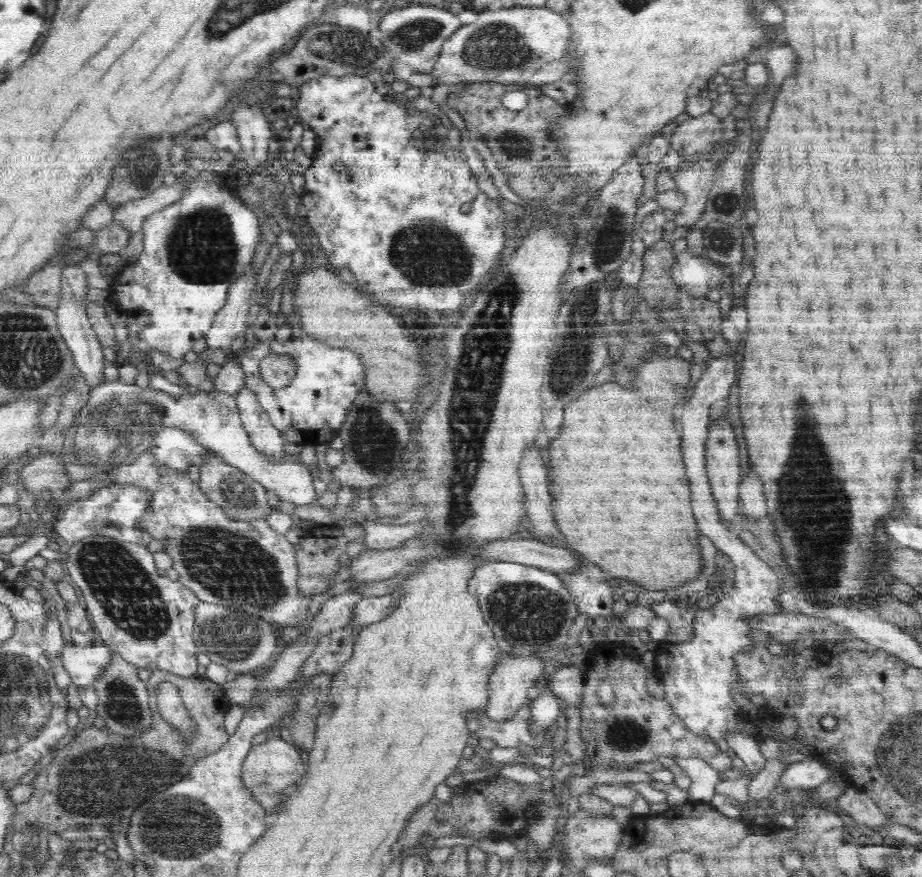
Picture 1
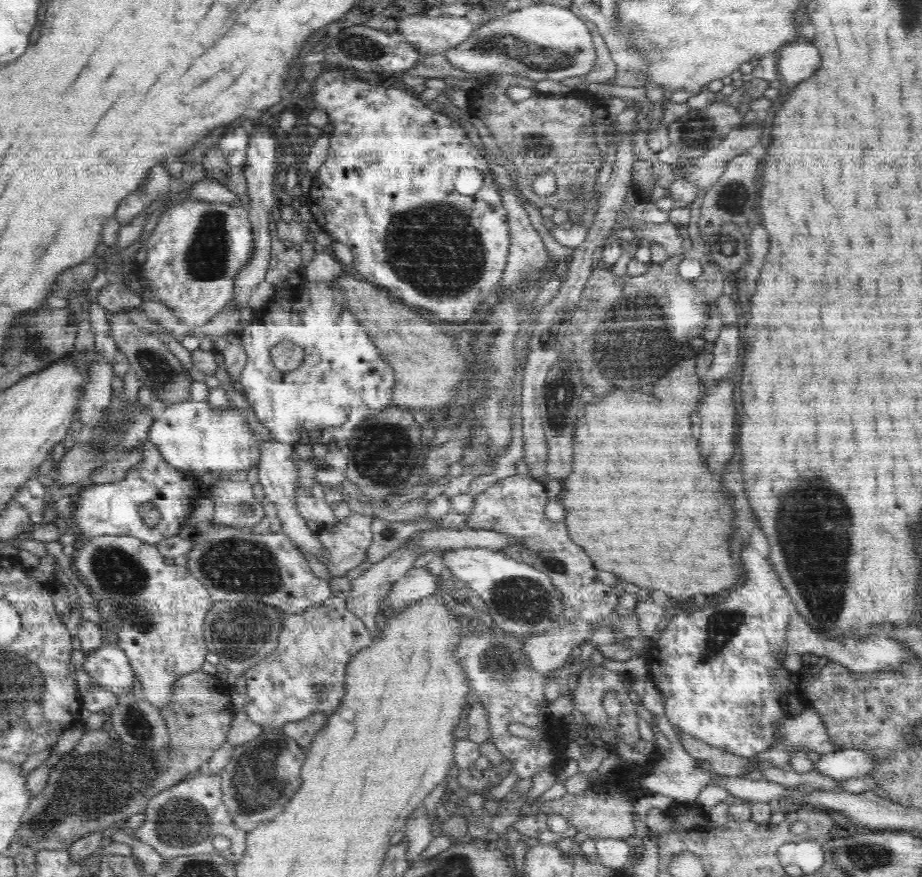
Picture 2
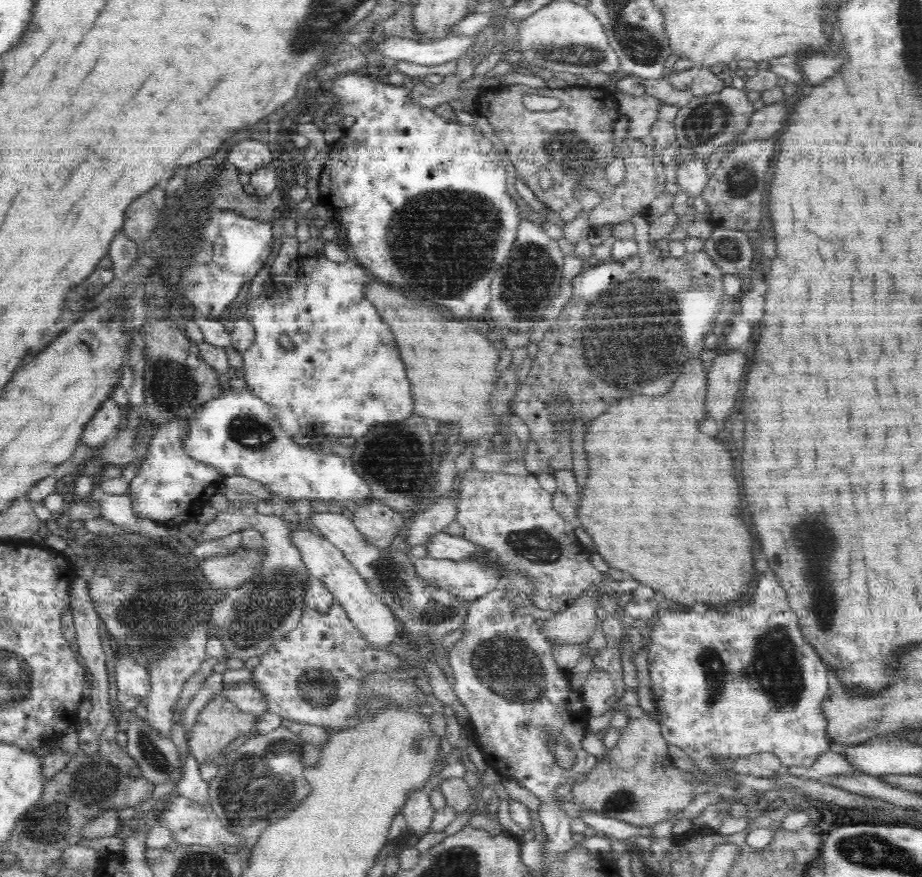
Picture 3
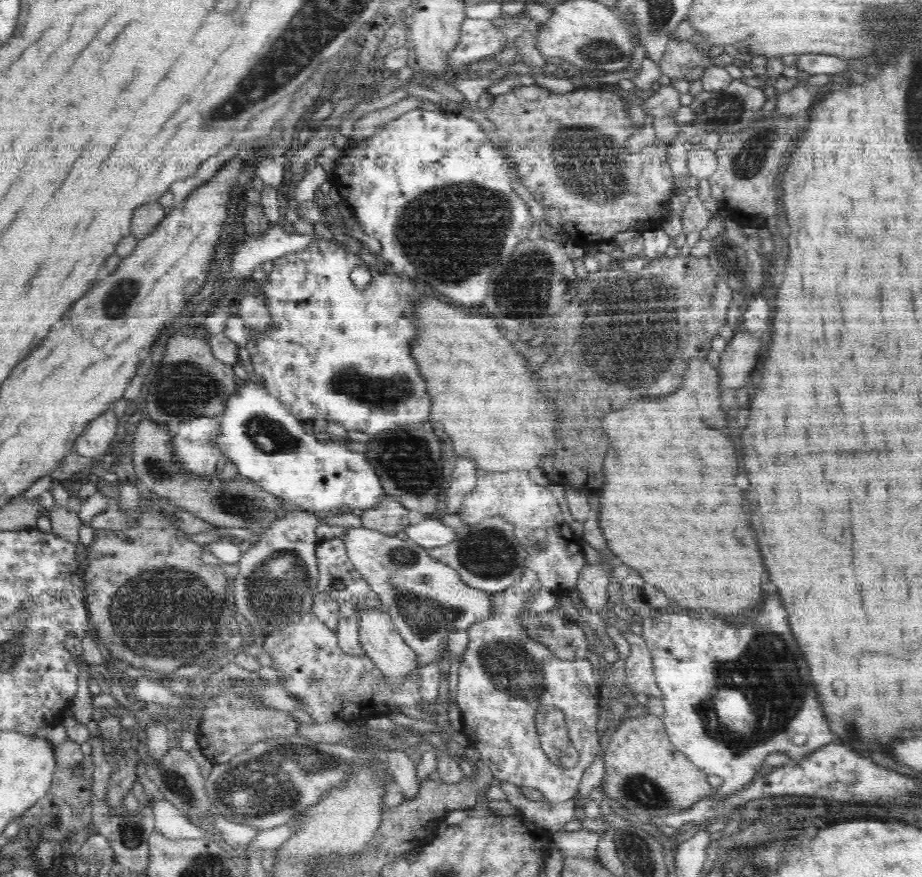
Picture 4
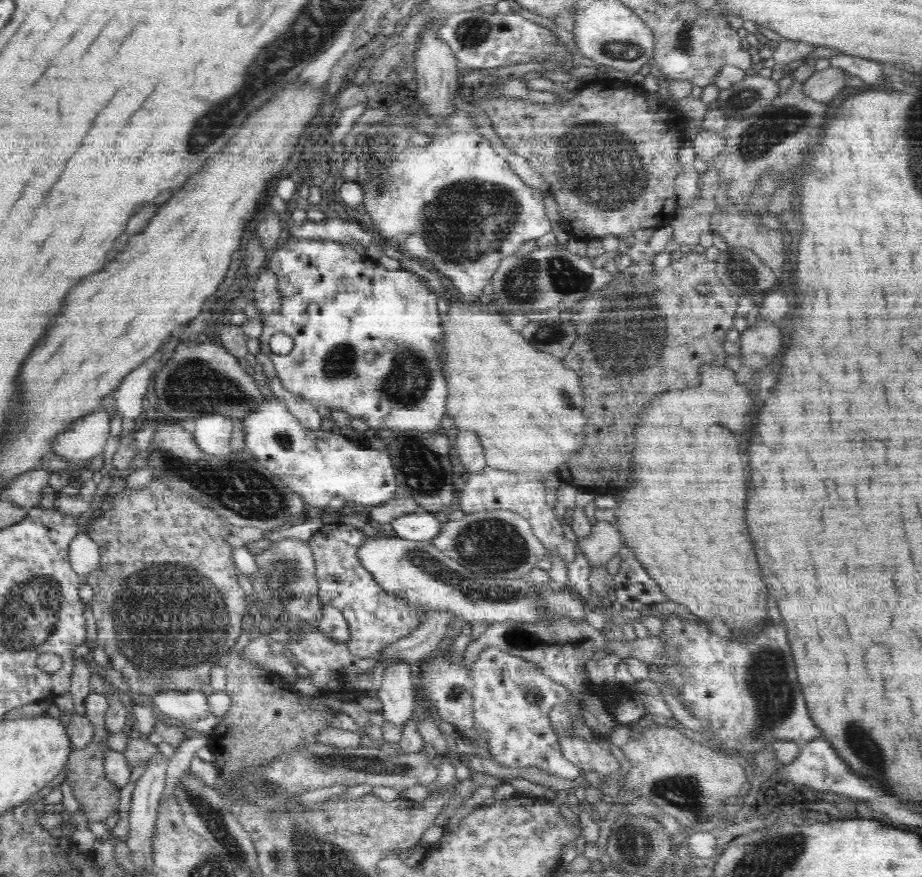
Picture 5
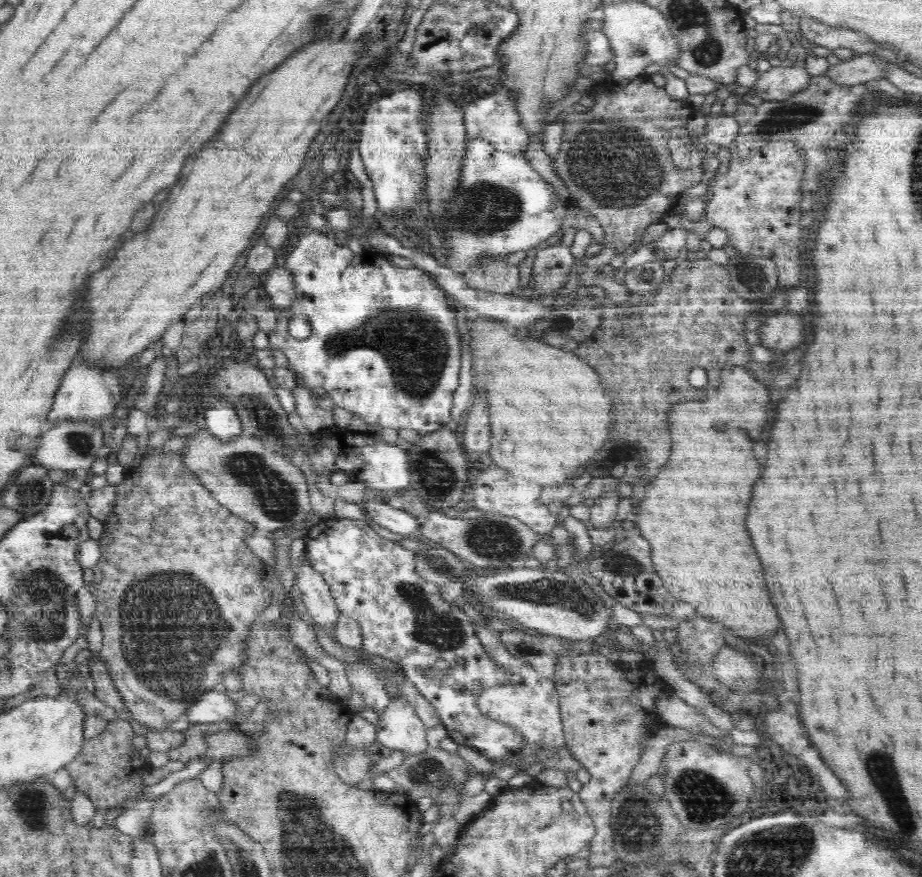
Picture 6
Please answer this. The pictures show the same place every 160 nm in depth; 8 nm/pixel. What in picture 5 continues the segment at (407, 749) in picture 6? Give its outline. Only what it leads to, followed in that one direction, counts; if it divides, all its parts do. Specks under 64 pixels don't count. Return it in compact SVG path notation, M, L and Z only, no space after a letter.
M408 661L388 663L383 670L383 683L376 694L383 704L383 717L400 726L405 726L415 711L416 689L410 666Z

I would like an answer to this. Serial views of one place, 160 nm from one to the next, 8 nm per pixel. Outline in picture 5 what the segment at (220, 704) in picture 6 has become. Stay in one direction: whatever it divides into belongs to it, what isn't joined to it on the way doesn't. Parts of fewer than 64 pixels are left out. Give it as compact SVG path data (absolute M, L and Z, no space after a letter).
M191 690L186 693L164 691L162 693L156 693L155 697L151 699L156 706L156 710L160 710L172 718L192 722L206 718L210 715L208 710L211 707L206 697L208 698L208 695L201 690Z

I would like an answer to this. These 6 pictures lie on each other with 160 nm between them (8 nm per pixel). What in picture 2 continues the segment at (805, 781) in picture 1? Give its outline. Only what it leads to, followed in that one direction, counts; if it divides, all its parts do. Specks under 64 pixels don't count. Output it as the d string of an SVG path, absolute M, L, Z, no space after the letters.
M848 748L821 755L813 771L836 780L846 780L868 775L878 764L878 756Z

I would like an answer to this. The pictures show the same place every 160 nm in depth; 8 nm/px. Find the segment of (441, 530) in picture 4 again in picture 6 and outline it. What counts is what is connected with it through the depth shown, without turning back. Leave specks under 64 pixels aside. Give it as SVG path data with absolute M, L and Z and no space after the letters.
M367 498L361 503L364 511L368 513L369 522L374 522L402 536L417 536L420 530L420 521L417 517L404 512L386 501L376 499L371 501Z

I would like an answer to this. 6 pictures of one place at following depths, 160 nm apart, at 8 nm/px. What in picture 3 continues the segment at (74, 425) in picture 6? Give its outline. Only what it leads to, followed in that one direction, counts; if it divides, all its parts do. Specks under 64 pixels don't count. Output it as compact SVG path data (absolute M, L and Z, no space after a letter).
M109 396L97 410L95 416L91 418L91 421L84 427L80 441L96 450L119 432L118 424L124 415L125 410Z

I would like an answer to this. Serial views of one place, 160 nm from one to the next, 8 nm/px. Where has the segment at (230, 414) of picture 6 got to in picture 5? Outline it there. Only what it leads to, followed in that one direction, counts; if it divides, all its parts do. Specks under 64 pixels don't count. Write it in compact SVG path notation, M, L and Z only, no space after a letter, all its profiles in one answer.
M208 414L188 424L194 442L200 451L212 456L223 456L231 452L230 440L234 420L221 414Z

